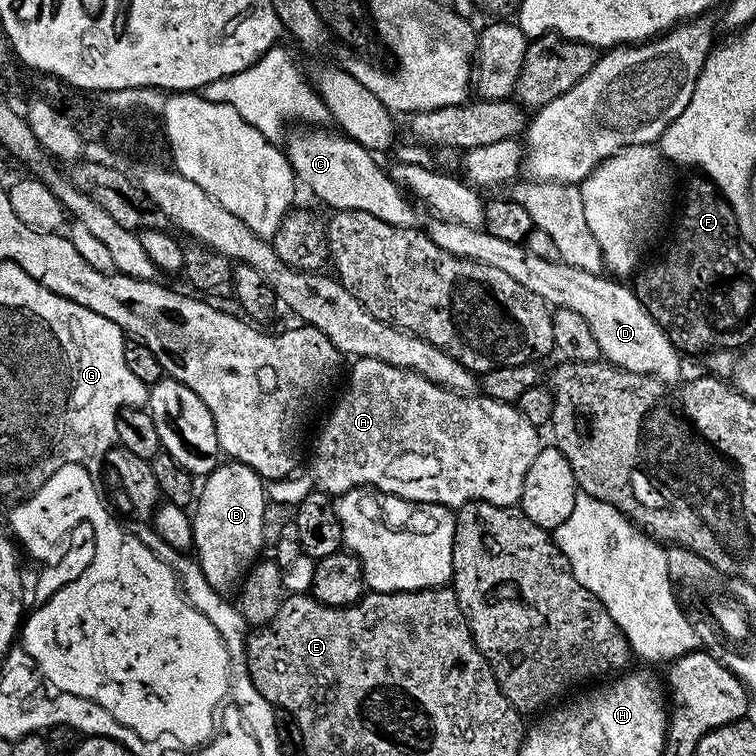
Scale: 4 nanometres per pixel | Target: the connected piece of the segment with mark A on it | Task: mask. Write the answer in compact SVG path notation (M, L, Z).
M359 358L353 364L356 365L353 366L352 373L348 376L348 385L345 386L340 401L333 406L332 413L325 418L324 425L321 426L320 433L317 434L316 441L312 444L310 472L315 477L315 483L323 491L329 494L339 494L349 492L352 488L371 486L377 493L389 492L390 495L397 496L400 500L412 500L413 505L445 504L447 508L453 510L459 510L463 504L468 504L471 500L481 500L507 508L519 505L522 482L526 482L526 470L530 470L530 462L534 462L534 458L540 452L542 441L540 441L539 434L541 433L538 428L528 422L516 406L489 400L480 394L459 396L448 388L430 382L425 376L419 376L417 372L408 372L404 368L390 366L374 358Z

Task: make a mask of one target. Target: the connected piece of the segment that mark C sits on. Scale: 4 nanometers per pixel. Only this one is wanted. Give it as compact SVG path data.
M318 128L312 130L316 132L302 134L290 141L288 148L285 147L285 156L297 181L333 211L362 210L399 228L415 227L417 222L413 206L405 200L405 193L391 175L380 168L377 157L348 137L324 130Z

